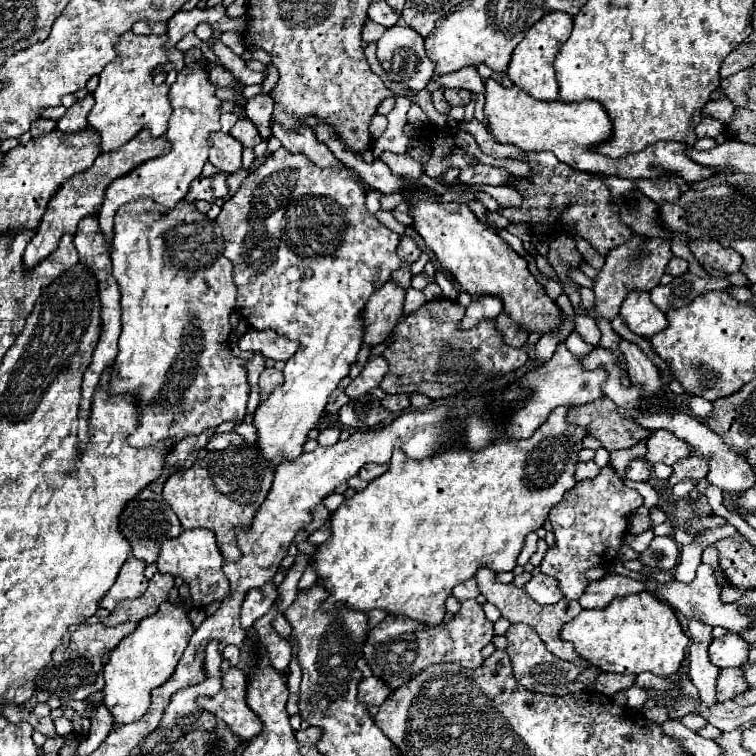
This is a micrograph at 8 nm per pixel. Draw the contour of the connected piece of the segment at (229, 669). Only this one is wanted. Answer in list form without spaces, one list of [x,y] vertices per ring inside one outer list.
[[[226,660],[222,664],[222,688],[214,696],[200,696],[196,702],[228,724],[244,742],[262,730],[260,718],[246,704],[246,674]]]

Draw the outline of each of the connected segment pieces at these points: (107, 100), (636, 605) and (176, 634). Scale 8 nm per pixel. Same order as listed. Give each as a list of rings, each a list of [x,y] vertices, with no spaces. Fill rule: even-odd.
[[[132,30],[122,34],[118,44],[116,44],[116,58],[104,66],[104,70],[100,72],[100,84],[94,90],[94,98],[96,104],[88,116],[88,126],[92,126],[94,130],[100,132],[102,138],[102,152],[112,152],[118,150],[120,146],[124,146],[128,140],[132,140],[142,128],[150,130],[152,136],[164,136],[166,128],[168,128],[168,120],[172,114],[172,106],[170,106],[170,98],[168,98],[168,84],[160,84],[154,86],[152,82],[152,72],[156,70],[156,66],[160,64],[174,64],[176,70],[184,68],[184,54],[178,48],[166,48],[164,44],[168,42],[168,36],[138,36]]]
[[[652,592],[614,598],[606,608],[582,610],[574,620],[562,626],[560,636],[574,644],[580,658],[602,672],[614,674],[652,672],[668,678],[680,670],[688,648],[688,636],[684,634],[676,612]]]
[[[178,600],[164,602],[160,606],[160,612],[144,618],[132,634],[120,640],[120,644],[112,650],[108,664],[104,666],[106,686],[102,690],[104,706],[112,712],[116,724],[136,722],[148,712],[150,690],[164,684],[172,676],[192,634],[194,626],[188,618],[188,608],[182,600]]]

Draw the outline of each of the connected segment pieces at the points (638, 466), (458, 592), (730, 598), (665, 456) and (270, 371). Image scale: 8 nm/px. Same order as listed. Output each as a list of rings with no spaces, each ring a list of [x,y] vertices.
[[[632,460],[626,468],[626,476],[630,480],[638,480],[638,482],[646,482],[650,480],[650,468],[644,460]]]
[[[470,578],[470,580],[462,582],[462,584],[458,584],[458,586],[454,588],[454,596],[456,596],[460,602],[464,602],[468,600],[468,598],[478,598],[478,596],[480,596],[480,590],[478,590],[478,586],[476,586],[476,580]]]
[[[726,586],[721,590],[721,600],[725,603],[736,602],[746,592],[740,588],[734,586]]]
[[[656,430],[646,442],[646,460],[652,464],[664,462],[672,466],[686,456],[690,456],[690,448],[686,448],[686,444],[682,444],[670,430]]]
[[[266,368],[260,374],[260,400],[264,402],[274,388],[278,388],[284,382],[284,374],[276,368]]]

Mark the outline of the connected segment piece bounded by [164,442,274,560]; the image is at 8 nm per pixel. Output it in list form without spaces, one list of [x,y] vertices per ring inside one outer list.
[[[254,444],[228,446],[196,460],[192,468],[174,472],[164,484],[164,500],[176,512],[182,528],[208,528],[216,534],[218,548],[226,560],[238,560],[242,552],[236,546],[236,526],[248,528],[256,510],[266,500],[274,480],[274,466],[256,452]]]

